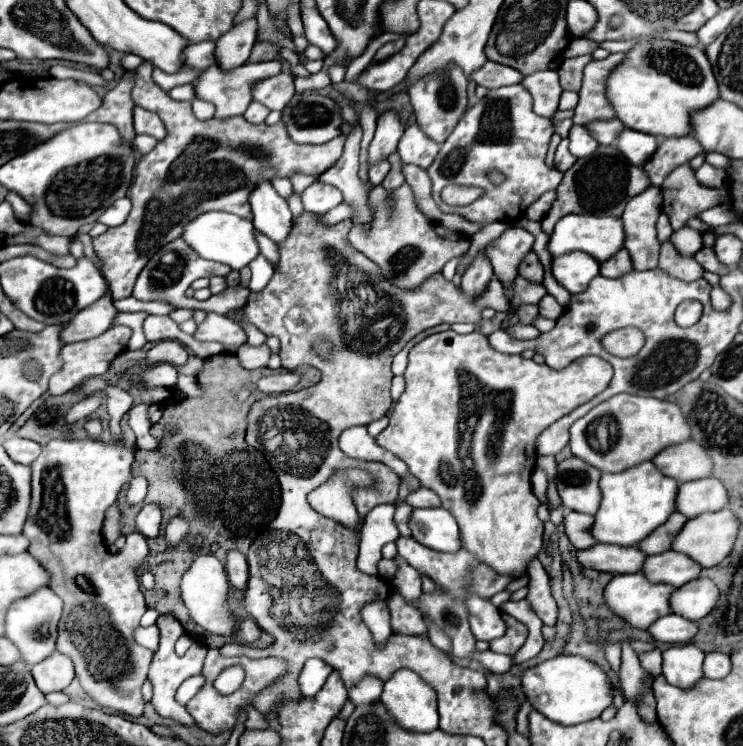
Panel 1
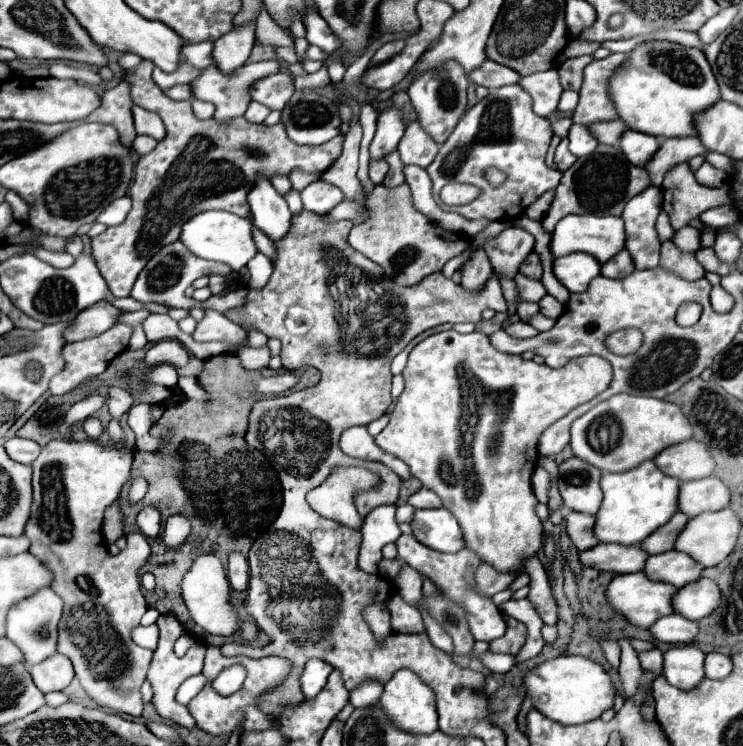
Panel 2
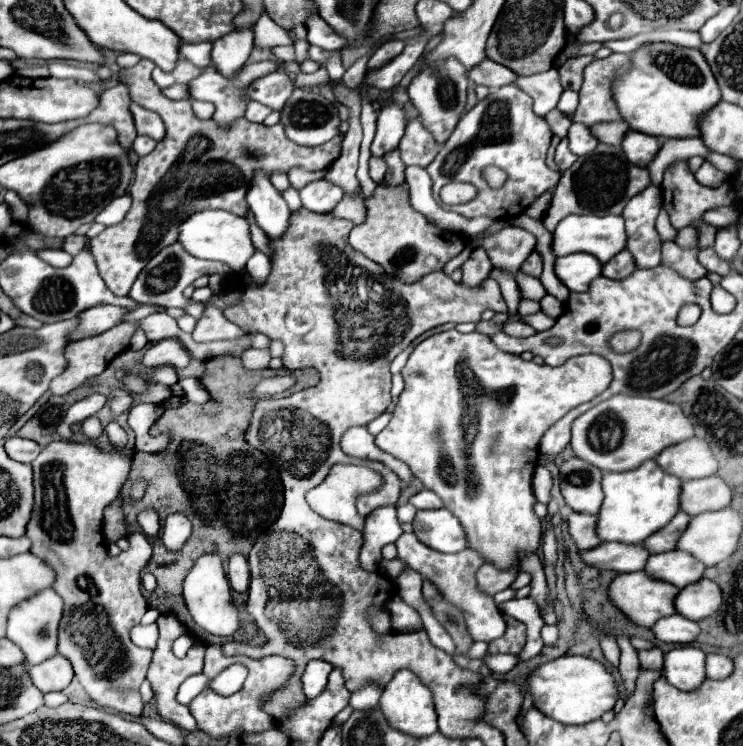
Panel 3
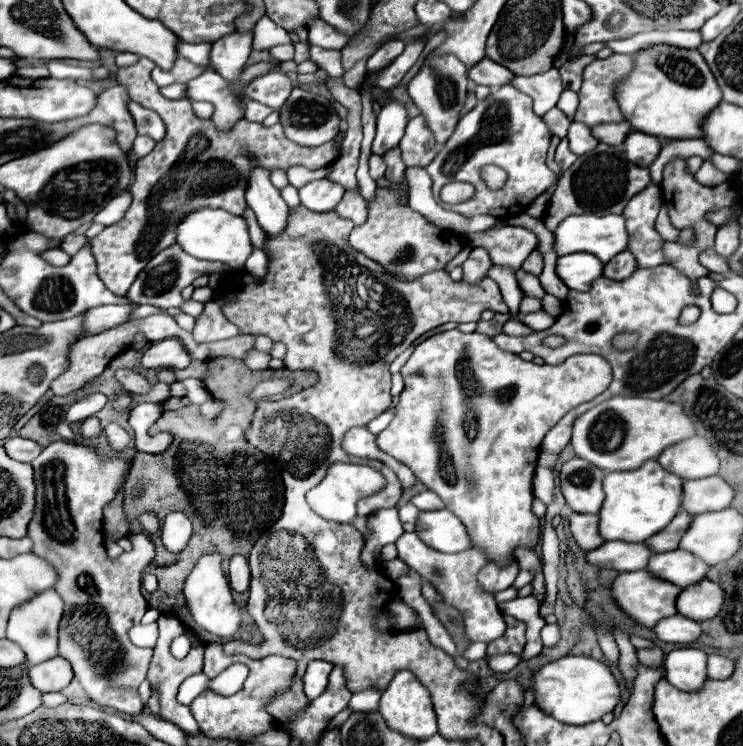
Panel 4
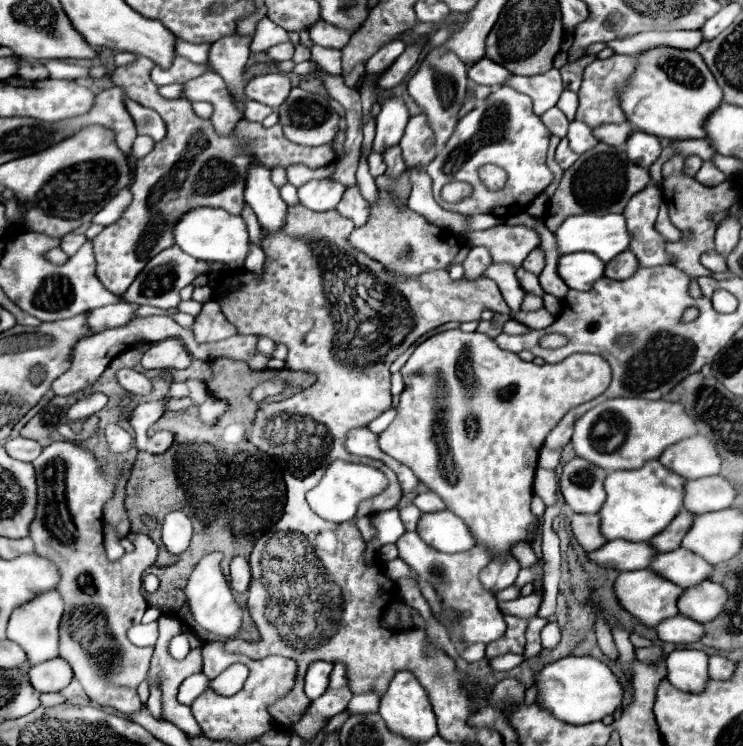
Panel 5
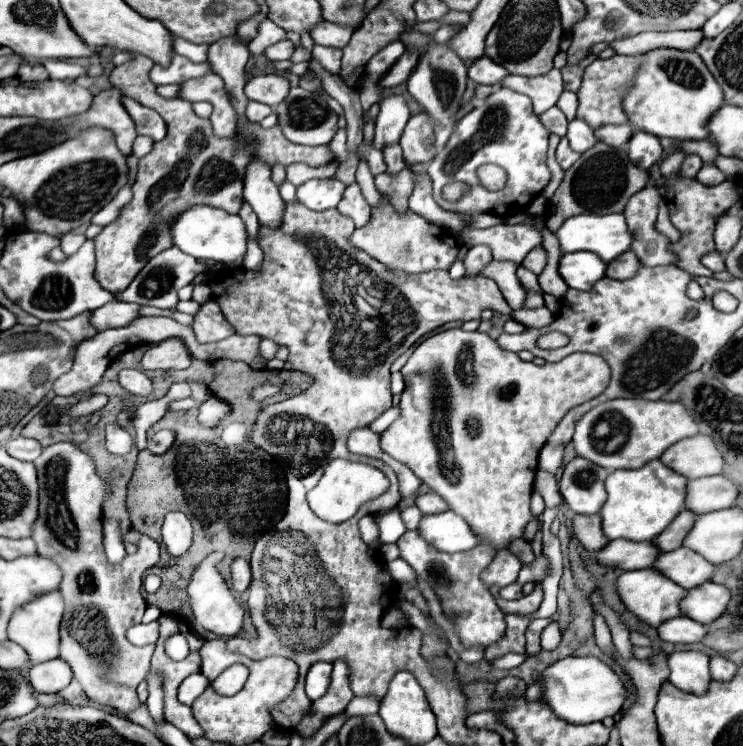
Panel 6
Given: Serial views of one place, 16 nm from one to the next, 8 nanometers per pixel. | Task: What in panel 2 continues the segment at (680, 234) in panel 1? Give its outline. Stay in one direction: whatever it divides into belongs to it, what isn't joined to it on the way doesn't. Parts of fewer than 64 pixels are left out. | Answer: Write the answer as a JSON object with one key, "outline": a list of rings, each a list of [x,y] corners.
{"outline":[[[686,226],[686,228],[682,228],[682,230],[676,232],[676,236],[674,236],[672,242],[678,248],[682,248],[682,250],[698,250],[698,246],[700,246],[700,242],[698,242],[698,230]]]}

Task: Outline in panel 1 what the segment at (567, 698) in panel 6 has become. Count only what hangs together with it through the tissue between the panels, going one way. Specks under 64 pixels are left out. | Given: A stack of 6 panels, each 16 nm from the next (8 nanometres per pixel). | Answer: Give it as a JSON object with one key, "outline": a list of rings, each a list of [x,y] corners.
{"outline":[[[562,654],[526,670],[522,676],[522,688],[524,696],[530,698],[532,706],[538,712],[564,726],[594,720],[614,702],[614,686],[610,676],[598,664],[582,656]]]}

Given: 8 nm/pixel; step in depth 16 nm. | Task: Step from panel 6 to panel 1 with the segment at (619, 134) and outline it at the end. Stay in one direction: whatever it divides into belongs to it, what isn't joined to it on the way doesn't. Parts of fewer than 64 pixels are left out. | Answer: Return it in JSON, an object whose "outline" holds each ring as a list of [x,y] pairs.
{"outline":[[[598,120],[586,126],[600,144],[616,144],[618,134],[626,128],[620,120]]]}

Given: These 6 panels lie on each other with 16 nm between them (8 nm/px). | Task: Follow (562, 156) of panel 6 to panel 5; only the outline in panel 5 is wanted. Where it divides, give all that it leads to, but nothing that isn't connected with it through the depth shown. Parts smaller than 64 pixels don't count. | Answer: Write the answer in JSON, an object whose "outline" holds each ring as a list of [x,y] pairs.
{"outline":[[[562,138],[556,148],[556,162],[562,166],[562,170],[568,170],[576,160],[578,160],[578,154],[570,150],[568,138]]]}

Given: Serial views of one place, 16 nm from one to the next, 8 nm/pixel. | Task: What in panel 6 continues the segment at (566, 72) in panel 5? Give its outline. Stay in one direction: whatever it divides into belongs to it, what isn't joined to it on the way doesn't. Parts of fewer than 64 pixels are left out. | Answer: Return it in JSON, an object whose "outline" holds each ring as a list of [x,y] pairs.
{"outline":[[[590,54],[586,60],[582,60],[578,66],[564,66],[562,68],[562,76],[564,76],[564,89],[570,90],[570,92],[578,92],[582,83],[582,74],[584,74],[584,68],[592,61],[595,61],[598,55]]]}

